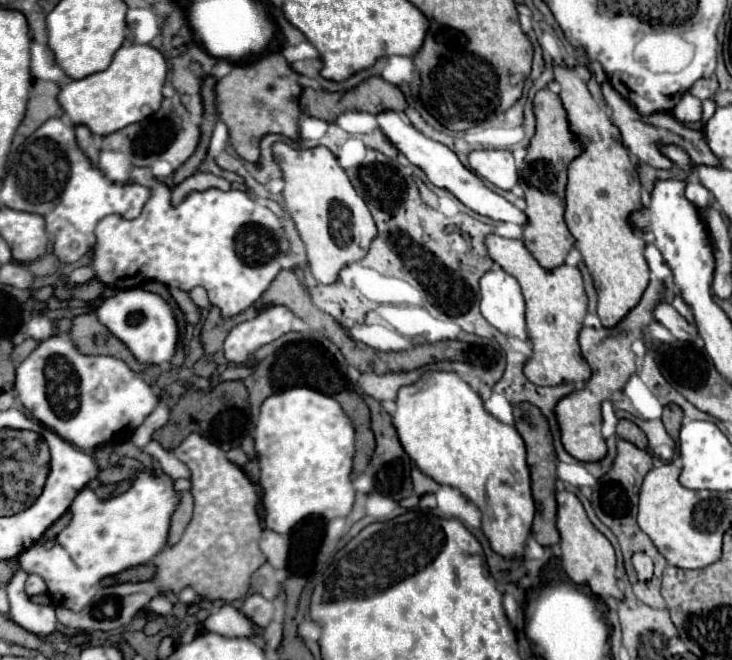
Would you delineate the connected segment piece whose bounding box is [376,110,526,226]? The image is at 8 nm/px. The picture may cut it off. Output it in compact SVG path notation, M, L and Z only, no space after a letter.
M384 110L384 112L378 112L376 114L376 122L382 130L382 134L386 136L386 140L398 150L402 152L410 164L418 166L420 170L424 170L424 174L428 176L428 180L438 186L438 188L446 188L450 190L460 202L464 202L470 210L478 212L478 214L484 214L484 216L490 216L492 220L502 220L502 222L514 222L518 226L524 226L526 224L526 216L522 210L518 210L514 204L510 204L506 198L494 194L492 190L488 190L482 180L478 176L474 176L466 166L462 166L462 162L458 160L458 156L444 144L436 142L436 140L430 140L426 138L420 130L416 130L410 122L406 122L404 114L402 112L394 112L394 110Z

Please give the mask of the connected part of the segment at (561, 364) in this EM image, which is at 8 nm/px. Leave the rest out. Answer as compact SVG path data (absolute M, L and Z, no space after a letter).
M488 234L484 242L490 258L518 280L526 300L526 330L532 356L524 364L524 376L538 386L556 386L572 380L586 382L592 370L582 358L578 346L578 332L586 316L586 294L580 270L568 264L562 264L554 270L544 270L526 250L522 240Z

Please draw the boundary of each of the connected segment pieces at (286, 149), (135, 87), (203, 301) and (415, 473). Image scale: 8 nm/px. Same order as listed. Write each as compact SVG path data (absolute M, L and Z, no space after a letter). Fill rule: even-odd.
M276 142L272 144L272 154L274 160L278 156L278 164L282 168L284 206L306 246L310 272L318 282L332 284L338 280L340 268L366 256L368 246L376 236L376 224L368 206L356 194L344 168L326 146L292 148L284 142Z
M122 46L112 64L96 74L90 74L82 80L70 80L58 94L58 102L64 112L70 116L72 124L84 124L96 136L108 136L116 130L122 130L128 124L142 122L160 108L162 86L166 80L166 60L152 46Z
M194 288L194 290L190 290L190 296L192 296L192 300L194 300L196 306L206 308L206 310L210 308L210 300L208 300L208 294L206 294L204 288Z
M418 468L412 470L412 484L414 484L414 492L418 496L422 496L422 494L436 494L438 488L440 488L432 478L422 474Z

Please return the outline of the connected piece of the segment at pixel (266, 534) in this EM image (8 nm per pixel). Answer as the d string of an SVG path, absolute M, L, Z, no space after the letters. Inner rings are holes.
M266 528L262 532L262 538L260 538L260 550L264 552L266 560L274 568L284 568L286 566L286 558L288 558L288 536L276 534L276 532Z

